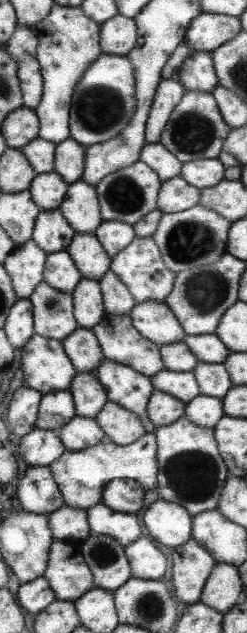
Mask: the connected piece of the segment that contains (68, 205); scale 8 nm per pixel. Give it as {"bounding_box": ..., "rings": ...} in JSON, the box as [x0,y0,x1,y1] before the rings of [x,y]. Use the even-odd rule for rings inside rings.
{"bounding_box":[57,180,102,233],"rings":[[[81,180],[68,184],[66,195],[57,209],[75,233],[92,233],[102,221],[94,187]]]}

